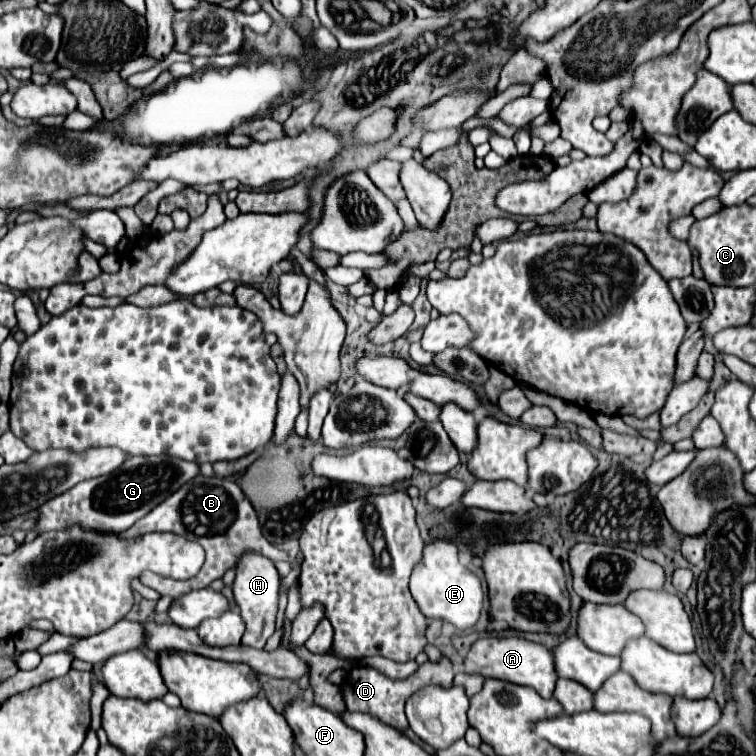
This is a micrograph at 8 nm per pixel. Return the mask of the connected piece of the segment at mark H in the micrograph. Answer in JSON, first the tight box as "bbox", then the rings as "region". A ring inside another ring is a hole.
{"bbox":[233,552,279,648],"region":[[[243,552],[235,564],[233,594],[241,610],[241,618],[247,624],[243,644],[251,648],[263,648],[267,638],[275,632],[275,616],[277,616],[277,602],[279,602],[279,574],[275,564],[269,558],[263,558],[261,554]]]}

